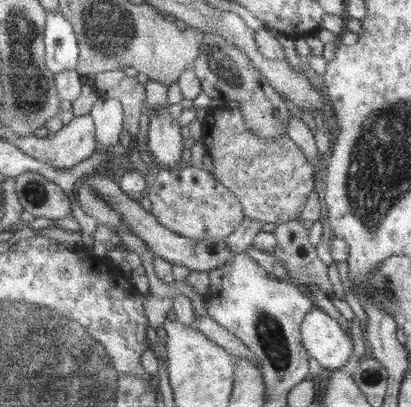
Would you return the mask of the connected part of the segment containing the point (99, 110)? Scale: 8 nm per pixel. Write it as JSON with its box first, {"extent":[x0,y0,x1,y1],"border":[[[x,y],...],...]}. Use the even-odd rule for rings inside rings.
{"extent":[89,98,124,147],"border":[[[98,98],[89,114],[94,119],[96,140],[103,147],[117,145],[124,128],[124,111],[120,101]]]}

